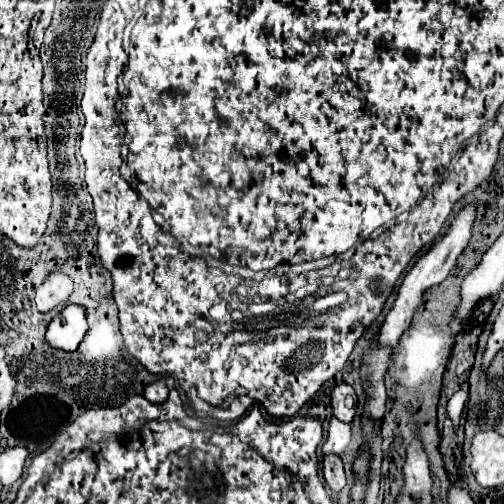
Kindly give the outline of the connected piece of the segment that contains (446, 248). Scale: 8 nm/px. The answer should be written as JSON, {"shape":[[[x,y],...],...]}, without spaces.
{"shape":[[[468,206],[468,208],[464,208],[464,210],[458,214],[458,218],[452,222],[450,230],[448,230],[440,240],[434,242],[432,250],[428,250],[422,258],[418,258],[418,262],[412,266],[412,270],[404,276],[404,282],[402,282],[402,286],[400,286],[400,290],[398,290],[398,298],[396,298],[396,302],[394,302],[394,308],[388,312],[388,316],[386,316],[386,320],[384,320],[382,328],[380,328],[380,334],[378,334],[378,336],[380,336],[378,342],[380,342],[382,346],[388,346],[388,348],[392,348],[392,350],[398,346],[400,336],[410,328],[412,316],[416,314],[416,310],[418,310],[420,304],[422,304],[424,292],[426,292],[428,288],[432,288],[432,286],[442,284],[442,282],[448,278],[450,270],[452,270],[454,264],[456,264],[458,254],[466,248],[466,244],[468,244],[468,240],[470,240],[472,222],[474,222],[474,206]]]}

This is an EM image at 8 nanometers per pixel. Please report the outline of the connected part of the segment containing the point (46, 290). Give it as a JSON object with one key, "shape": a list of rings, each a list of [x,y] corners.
{"shape":[[[54,272],[48,276],[48,280],[38,288],[36,292],[36,306],[38,312],[50,312],[56,306],[64,306],[72,294],[72,280],[62,274]]]}

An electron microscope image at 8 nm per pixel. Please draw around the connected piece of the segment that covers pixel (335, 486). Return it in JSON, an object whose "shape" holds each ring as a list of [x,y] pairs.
{"shape":[[[324,456],[322,474],[332,492],[340,492],[346,486],[346,474],[344,474],[340,456]]]}

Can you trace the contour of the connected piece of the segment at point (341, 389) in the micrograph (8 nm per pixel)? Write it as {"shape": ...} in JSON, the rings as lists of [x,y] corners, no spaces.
{"shape":[[[338,384],[332,390],[332,412],[338,420],[352,424],[356,416],[356,394],[354,388],[348,384]]]}

